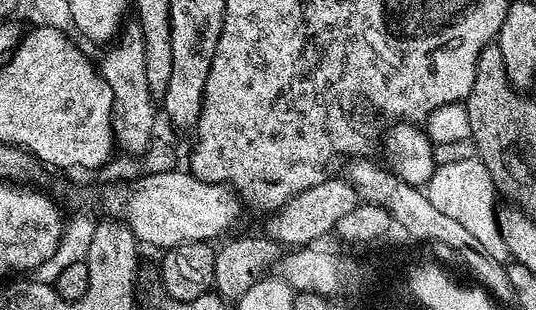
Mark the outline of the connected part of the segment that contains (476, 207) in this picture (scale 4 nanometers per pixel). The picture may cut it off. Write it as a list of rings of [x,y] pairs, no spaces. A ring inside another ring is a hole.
[[[473,156],[456,160],[454,163],[435,165],[429,180],[426,181],[424,192],[428,200],[432,200],[433,206],[444,212],[444,216],[458,221],[485,254],[492,256],[492,260],[505,263],[510,258],[508,248],[504,244],[504,236],[498,227],[496,205],[494,206],[494,198],[496,199],[494,181],[480,159]]]

